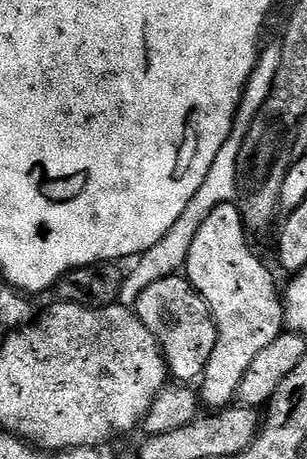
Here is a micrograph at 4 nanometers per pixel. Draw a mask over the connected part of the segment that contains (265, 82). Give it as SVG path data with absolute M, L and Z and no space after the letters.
M276 43L274 45L265 44L259 59L256 61L254 71L250 75L248 86L244 89L244 97L240 100L239 116L237 116L236 126L233 127L232 134L228 136L226 143L222 143L206 179L202 179L202 187L198 187L194 199L190 199L190 203L186 203L186 211L182 211L182 215L178 215L178 223L174 223L174 227L170 227L168 234L157 245L150 247L146 253L141 253L139 257L135 258L133 265L136 266L130 271L127 270L120 292L119 304L135 307L138 303L138 295L142 295L142 291L146 291L146 287L150 287L150 283L158 283L158 279L177 276L187 266L190 243L194 243L194 235L198 235L198 227L202 227L202 223L206 223L206 219L219 210L216 209L219 205L224 205L227 201L235 202L237 200L238 170L236 164L240 159L240 148L250 124L249 119L255 119L266 103L266 99L272 90L272 80L279 66L280 45Z

